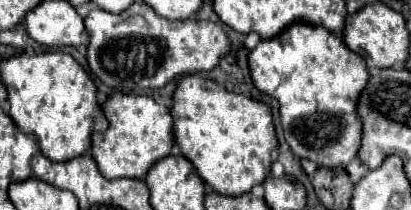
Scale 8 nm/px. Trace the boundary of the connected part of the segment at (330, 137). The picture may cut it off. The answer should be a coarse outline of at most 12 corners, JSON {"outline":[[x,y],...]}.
{"outline":[[316,25],[248,53],[296,157],[356,159],[364,59]]}

